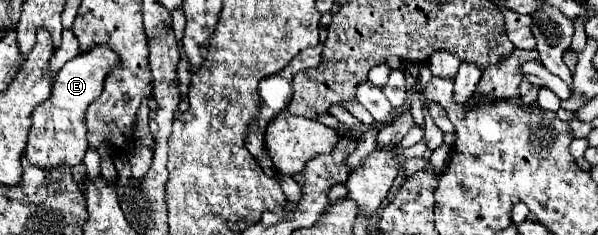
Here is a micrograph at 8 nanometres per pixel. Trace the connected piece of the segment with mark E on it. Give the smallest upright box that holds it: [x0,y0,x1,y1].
[25,44,119,170]

